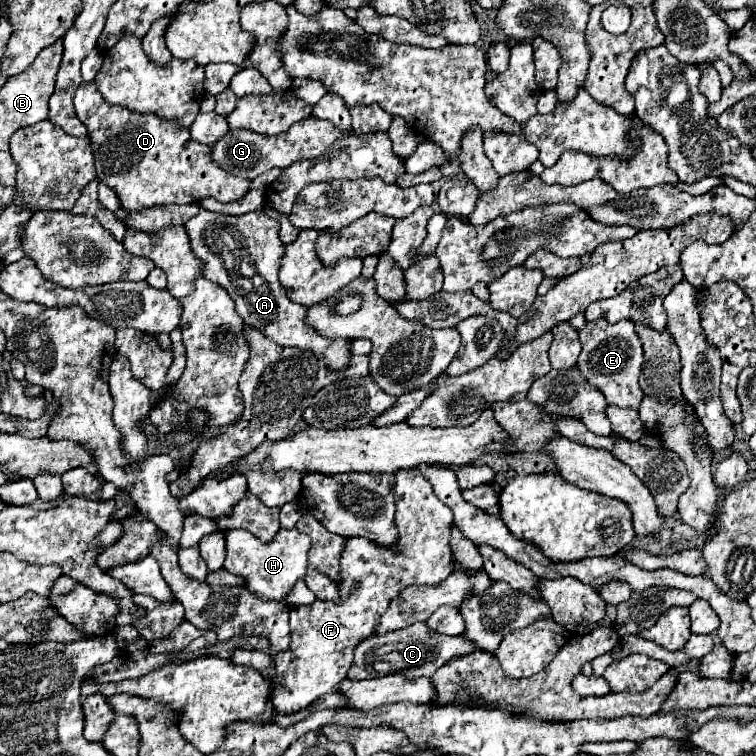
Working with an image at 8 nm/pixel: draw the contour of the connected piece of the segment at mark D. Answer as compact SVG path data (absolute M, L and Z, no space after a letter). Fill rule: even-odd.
M82 83L74 97L74 107L78 119L86 125L92 151L94 151L94 163L96 163L96 175L102 183L112 187L116 195L120 197L120 203L126 211L140 211L146 207L156 205L170 205L170 203L200 203L206 197L214 197L220 203L238 201L250 191L250 181L240 179L236 175L226 173L210 159L210 147L192 141L190 133L184 129L178 129L174 121L162 121L160 117L146 117L140 113L130 113L128 109L122 109L118 105L110 105L104 101L104 97L98 93L94 83Z

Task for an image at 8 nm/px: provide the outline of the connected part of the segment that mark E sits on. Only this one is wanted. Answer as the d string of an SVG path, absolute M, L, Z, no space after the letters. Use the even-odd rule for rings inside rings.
M592 321L580 331L582 353L578 357L578 369L582 377L596 389L602 391L608 405L622 409L638 409L644 393L638 385L640 369L644 363L644 349L640 337L630 321L618 321L610 325L608 321Z

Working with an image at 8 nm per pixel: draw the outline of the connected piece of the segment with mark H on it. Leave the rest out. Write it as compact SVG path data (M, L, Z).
M242 529L226 531L226 561L224 569L232 575L246 579L246 589L256 597L264 597L276 603L286 603L290 589L296 585L300 577L306 575L308 559L306 553L310 549L310 537L298 533L296 529L280 529L272 541L264 543L262 539L246 533Z

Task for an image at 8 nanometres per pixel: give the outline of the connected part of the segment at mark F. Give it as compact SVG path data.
M414 469L396 473L394 499L394 523L398 529L396 543L392 547L382 547L364 537L348 537L340 555L340 599L316 599L312 605L290 609L290 649L274 659L278 683L272 691L272 703L278 713L306 709L314 699L346 679L356 645L376 633L380 617L402 589L414 583L434 585L452 573L454 563L448 545L452 511L434 495L428 481Z

